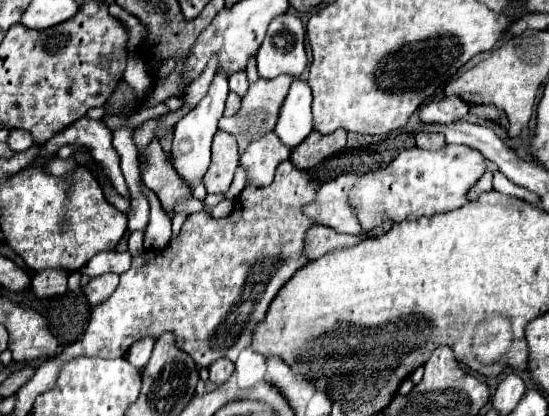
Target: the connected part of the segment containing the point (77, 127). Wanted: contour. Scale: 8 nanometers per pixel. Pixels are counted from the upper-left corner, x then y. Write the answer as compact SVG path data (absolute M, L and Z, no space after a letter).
M88 117L78 119L68 129L54 135L50 143L46 143L48 149L42 151L42 157L50 155L50 153L56 153L60 147L64 147L68 143L88 145L94 161L102 167L104 175L110 179L110 183L116 187L116 191L126 199L130 197L128 187L124 183L122 169L120 169L118 153L112 145L112 131L102 121L94 121L94 119L88 119Z

